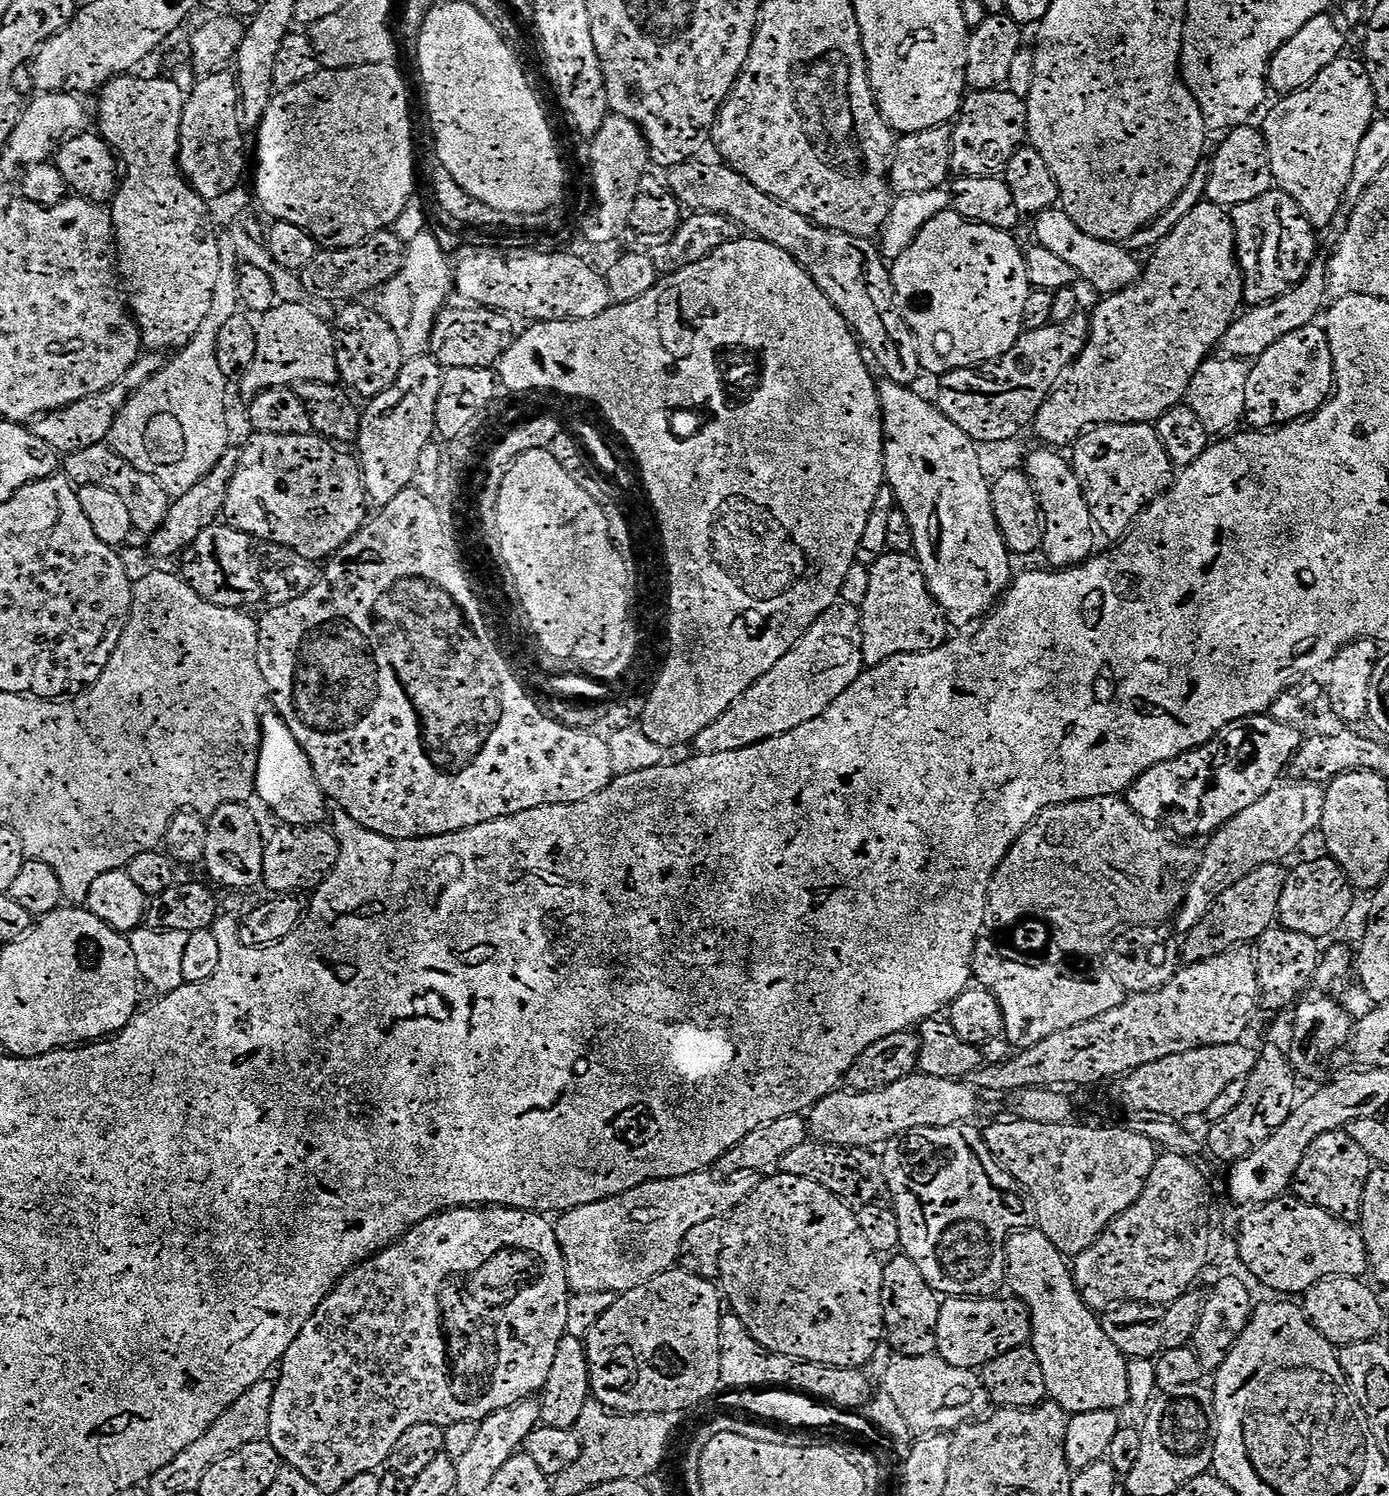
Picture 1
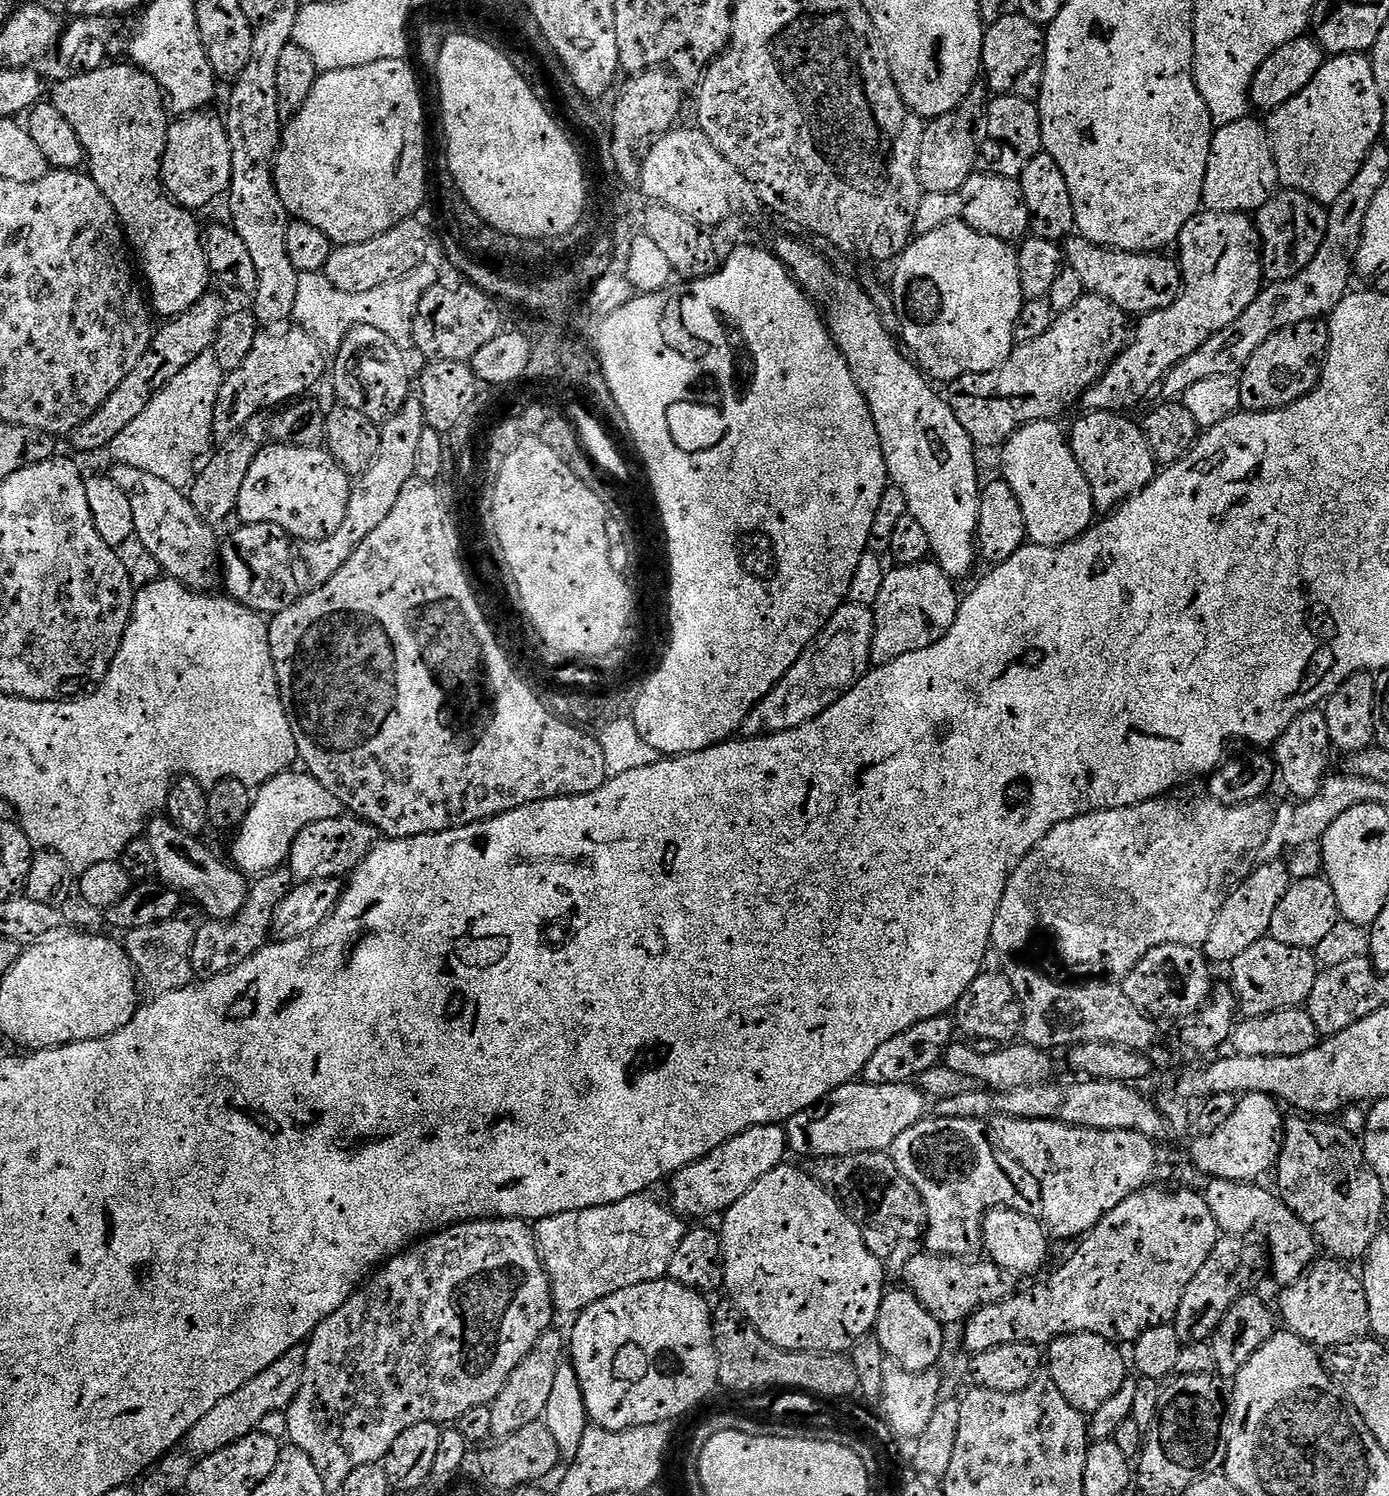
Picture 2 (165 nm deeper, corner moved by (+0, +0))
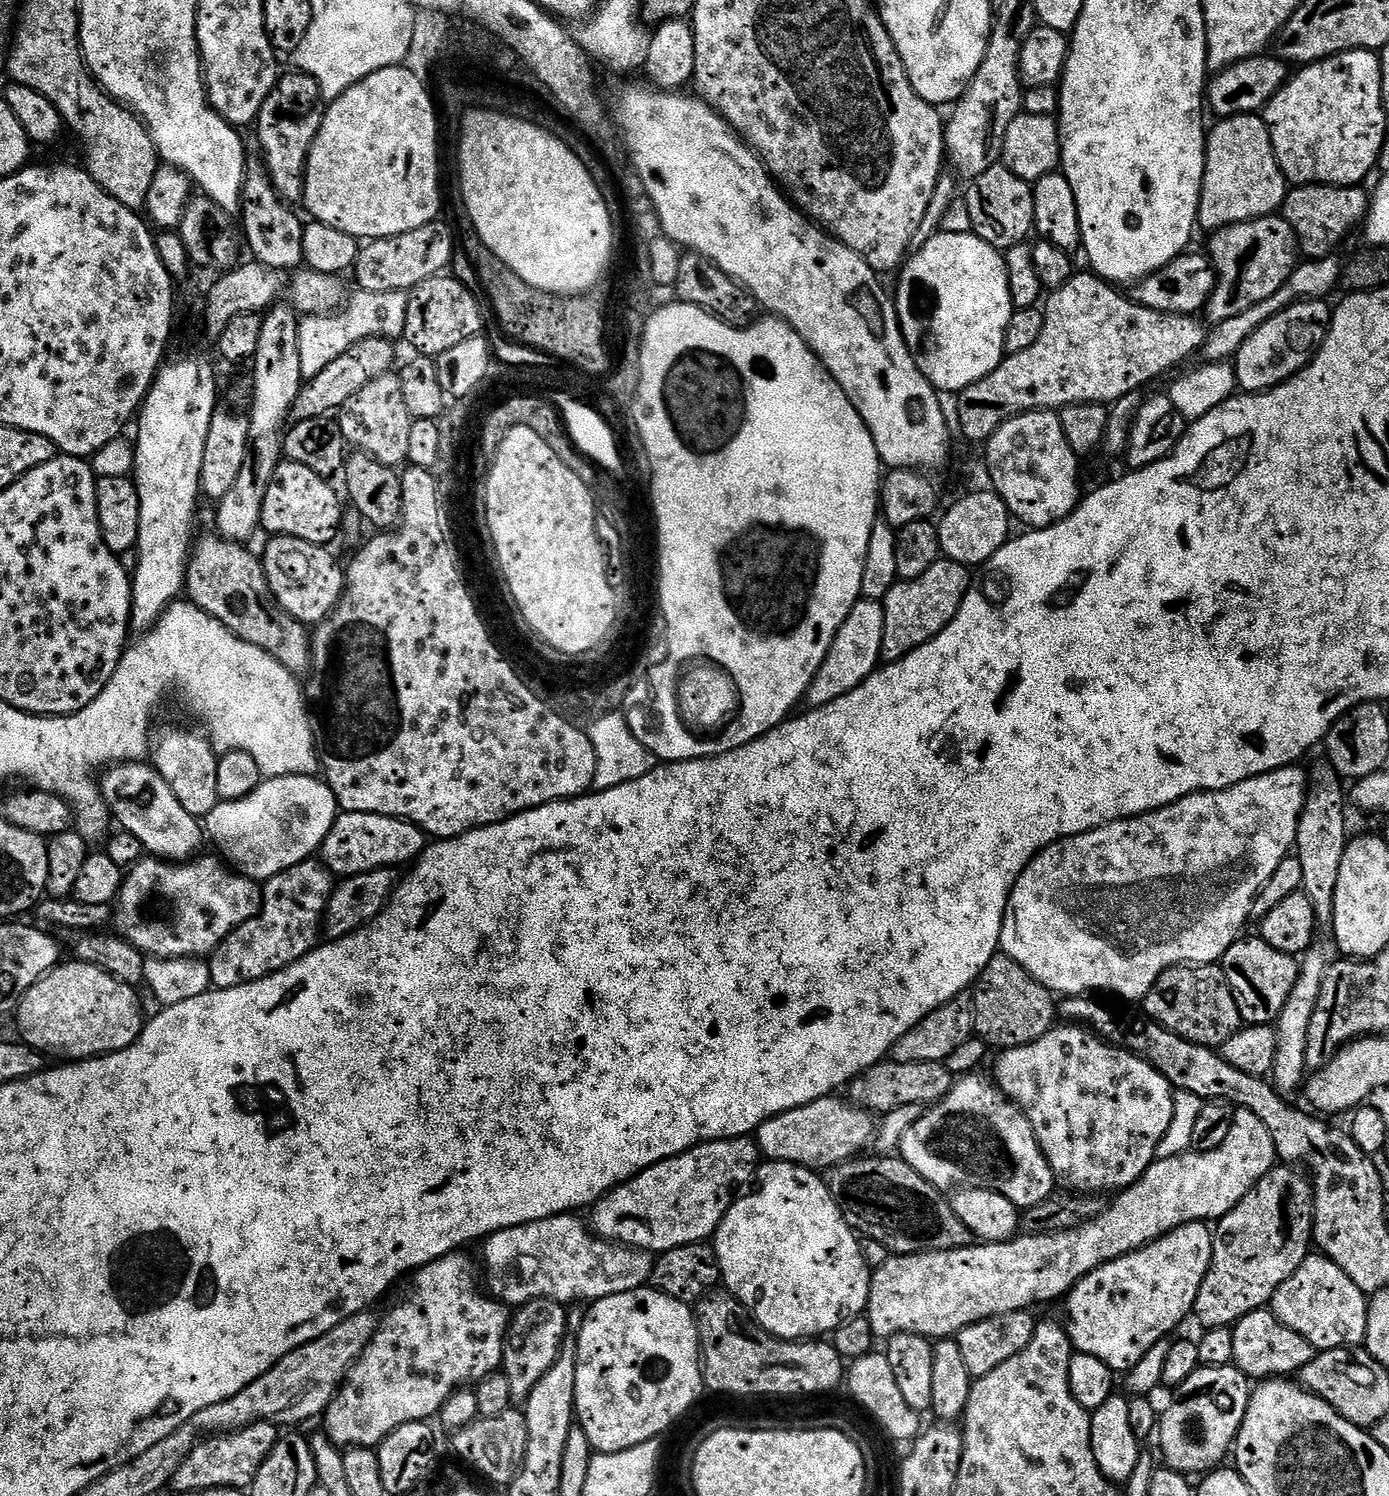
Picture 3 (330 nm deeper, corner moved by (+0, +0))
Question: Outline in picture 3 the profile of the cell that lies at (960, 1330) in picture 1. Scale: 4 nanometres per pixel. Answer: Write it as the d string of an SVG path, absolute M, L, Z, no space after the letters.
M1207 1223L1183 1224L1165 1236L1159 1236L1153 1244L1147 1244L1145 1248L1112 1260L1083 1276L1066 1297L1066 1331L1072 1339L1073 1349L1106 1362L1113 1373L1131 1372L1138 1362L1142 1362L1142 1358L1146 1358L1146 1350L1150 1350L1150 1346L1171 1337L1171 1332L1195 1309L1198 1290L1202 1290L1202 1282L1212 1265L1212 1234L1213 1229Z

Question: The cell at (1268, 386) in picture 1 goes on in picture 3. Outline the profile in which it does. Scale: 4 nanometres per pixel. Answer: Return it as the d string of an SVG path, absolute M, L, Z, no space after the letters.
M1301 300L1284 308L1274 318L1262 322L1246 342L1237 350L1234 357L1236 383L1245 393L1267 392L1285 384L1291 376L1296 376L1316 356L1322 346L1328 329L1332 327L1333 309L1329 301Z

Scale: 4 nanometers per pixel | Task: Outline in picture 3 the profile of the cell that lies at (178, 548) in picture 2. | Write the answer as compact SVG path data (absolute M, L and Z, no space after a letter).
M216 538L212 544L212 560L189 559L188 578L186 581L186 596L193 604L197 604L203 612L209 612L218 622L222 622L238 638L266 650L282 666L289 668L293 674L301 674L312 664L313 641L310 632L289 614L285 608L272 599L272 591L264 573L264 566L259 555L247 552L238 542L229 542L223 538Z

